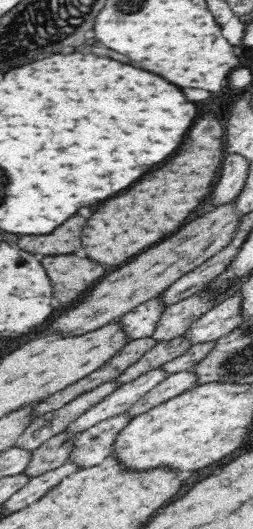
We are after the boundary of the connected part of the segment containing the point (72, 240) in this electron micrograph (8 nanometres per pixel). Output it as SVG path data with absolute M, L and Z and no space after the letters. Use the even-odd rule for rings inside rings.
M81 214L71 216L65 224L57 226L47 236L23 236L17 244L33 254L69 254L69 252L83 252L81 246L81 230L85 226L85 218Z

